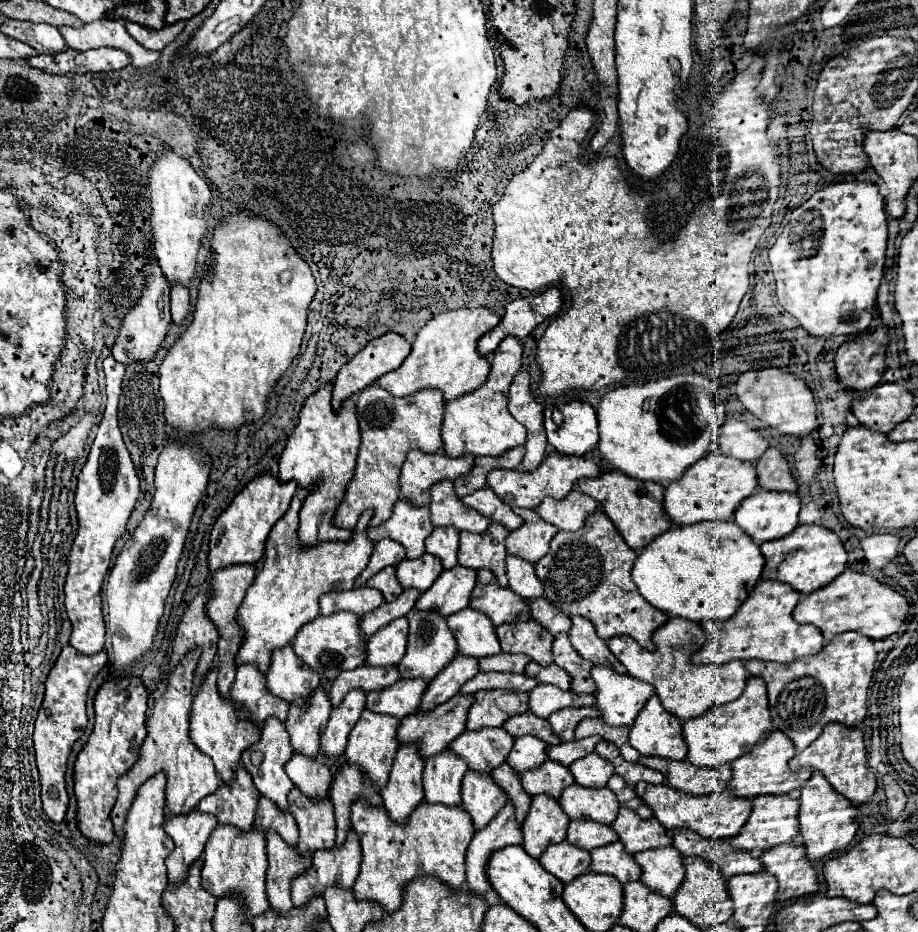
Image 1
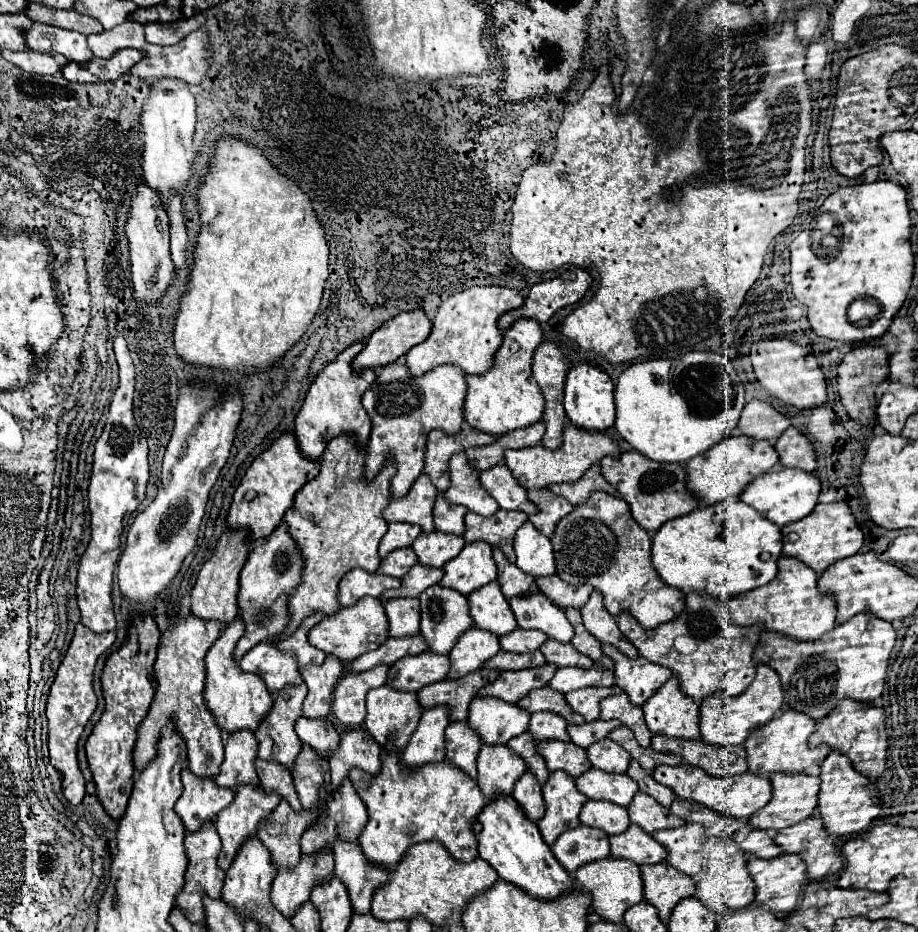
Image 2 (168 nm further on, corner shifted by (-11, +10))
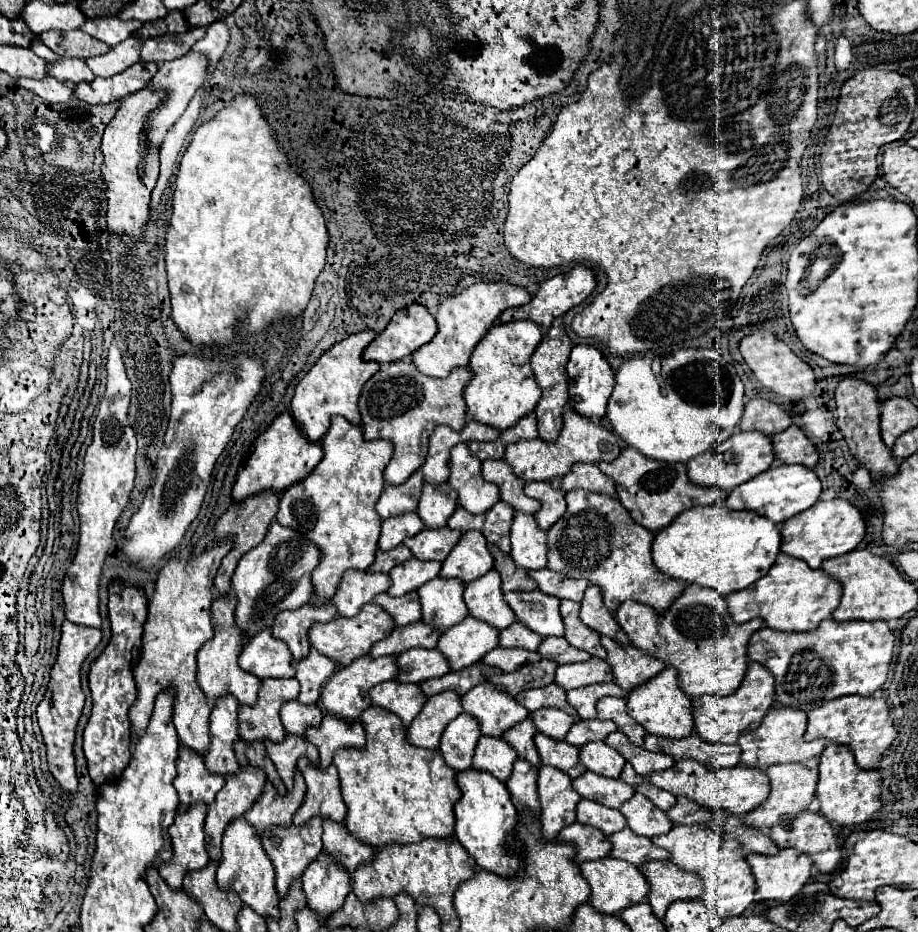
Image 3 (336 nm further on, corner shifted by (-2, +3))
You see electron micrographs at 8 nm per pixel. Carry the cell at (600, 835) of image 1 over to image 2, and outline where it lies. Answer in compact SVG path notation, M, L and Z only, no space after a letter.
M588 800L580 812L580 822L600 828L606 834L622 834L630 826L628 810L608 800Z

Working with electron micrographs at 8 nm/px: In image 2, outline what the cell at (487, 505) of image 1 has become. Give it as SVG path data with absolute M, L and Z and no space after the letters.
M496 464L484 472L480 472L482 486L496 498L500 508L504 510L522 510L526 514L536 512L536 504L532 504L526 496L526 490L518 484L506 464Z

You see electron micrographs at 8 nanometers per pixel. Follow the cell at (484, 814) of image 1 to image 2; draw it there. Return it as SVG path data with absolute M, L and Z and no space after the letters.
M484 744L478 754L478 786L490 800L496 794L510 794L514 782L526 772L526 762L506 744Z

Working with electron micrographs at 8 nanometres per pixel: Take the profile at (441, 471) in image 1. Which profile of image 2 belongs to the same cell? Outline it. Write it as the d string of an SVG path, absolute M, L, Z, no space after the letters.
M464 426L458 434L450 436L442 430L434 430L428 434L428 446L426 446L426 460L424 460L424 472L430 476L432 484L444 492L450 486L450 474L448 474L448 460L452 454L462 452L470 446L484 446L494 442L496 436L474 430L470 426Z

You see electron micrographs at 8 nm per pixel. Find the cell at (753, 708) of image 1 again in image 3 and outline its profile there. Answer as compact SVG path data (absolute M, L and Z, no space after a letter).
M749 663L747 675L741 683L741 687L729 695L729 697L715 697L715 695L703 695L699 699L693 699L693 719L695 719L695 733L711 743L727 743L733 745L737 739L747 733L755 731L767 711L771 709L775 691L773 691L773 675L759 663Z

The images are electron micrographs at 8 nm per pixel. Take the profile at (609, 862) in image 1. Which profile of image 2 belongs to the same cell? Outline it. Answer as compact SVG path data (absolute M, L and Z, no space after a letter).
M630 824L624 834L610 836L610 848L612 858L628 858L634 860L638 866L658 864L668 858L666 848L636 824Z

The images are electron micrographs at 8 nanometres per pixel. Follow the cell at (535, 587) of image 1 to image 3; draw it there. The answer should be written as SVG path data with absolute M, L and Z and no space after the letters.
M515 513L511 525L511 557L521 569L545 569L547 535L537 527L533 515Z

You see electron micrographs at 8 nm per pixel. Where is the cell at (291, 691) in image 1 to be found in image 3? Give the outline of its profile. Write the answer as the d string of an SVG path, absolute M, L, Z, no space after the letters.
M311 603L295 609L279 613L273 625L273 637L285 641L293 653L293 661L301 661L309 653L309 641L307 631L313 623L327 623L337 615L337 609L333 603L327 603L323 607L315 607Z

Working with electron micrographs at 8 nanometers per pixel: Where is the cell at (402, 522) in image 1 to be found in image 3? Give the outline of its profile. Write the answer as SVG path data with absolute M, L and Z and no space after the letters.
M415 471L403 485L385 485L375 511L381 519L397 517L401 513L413 513L417 509L419 497L421 497L421 487L423 487L423 473Z

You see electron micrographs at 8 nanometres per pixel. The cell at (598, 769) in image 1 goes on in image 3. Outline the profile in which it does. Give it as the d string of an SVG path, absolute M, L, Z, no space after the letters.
M603 741L583 745L579 749L579 759L585 769L589 769L597 775L603 773L605 777L613 777L613 779L617 779L621 775L621 769L625 765L625 759Z

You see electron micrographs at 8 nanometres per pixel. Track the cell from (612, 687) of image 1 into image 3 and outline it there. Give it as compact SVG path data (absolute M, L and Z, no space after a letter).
M601 637L601 645L607 649L607 663L613 669L613 677L615 683L625 691L631 693L631 689L647 683L649 679L653 679L655 675L659 675L665 665L655 659L655 657L647 657L645 653L641 653L635 647L621 647L615 641L611 641L609 637Z

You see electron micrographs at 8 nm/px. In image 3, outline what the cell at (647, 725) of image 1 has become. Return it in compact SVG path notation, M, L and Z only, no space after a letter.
M665 669L653 681L643 683L627 697L627 713L645 727L647 733L667 739L685 739L693 733L693 715L691 715L691 699L677 685L677 671Z

